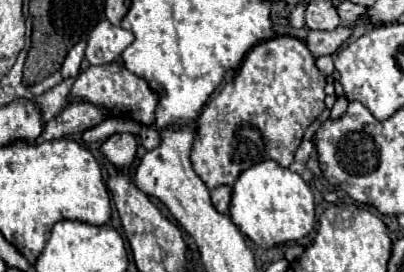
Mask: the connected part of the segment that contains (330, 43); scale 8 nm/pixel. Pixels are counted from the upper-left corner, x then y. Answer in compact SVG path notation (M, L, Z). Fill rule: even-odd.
M337 26L333 32L317 32L317 30L309 30L307 36L307 48L311 50L311 54L323 56L323 54L333 54L349 36L351 36L353 28L351 26Z

